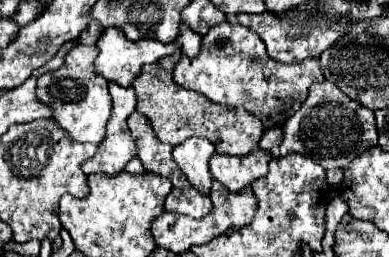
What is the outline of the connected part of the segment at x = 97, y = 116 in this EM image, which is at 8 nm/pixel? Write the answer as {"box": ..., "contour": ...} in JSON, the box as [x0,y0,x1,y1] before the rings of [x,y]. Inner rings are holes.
{"box":[37,45,111,145],"contour":[[[77,45],[69,51],[65,57],[65,63],[61,69],[53,73],[45,73],[37,81],[37,97],[51,105],[53,119],[59,127],[63,127],[75,141],[79,143],[95,143],[99,145],[103,141],[105,125],[111,115],[111,95],[109,95],[109,81],[105,77],[99,77],[95,73],[95,57],[99,55],[97,45]]]}

